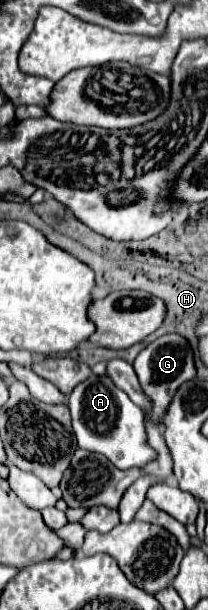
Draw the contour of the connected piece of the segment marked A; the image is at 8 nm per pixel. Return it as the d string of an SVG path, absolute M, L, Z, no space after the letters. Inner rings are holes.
M92 375L90 381L78 385L78 389L74 389L74 393L68 397L68 407L80 449L102 453L118 469L144 469L150 461L156 459L156 451L146 441L142 409L134 405L130 397L126 397L126 393L120 391L108 377Z

